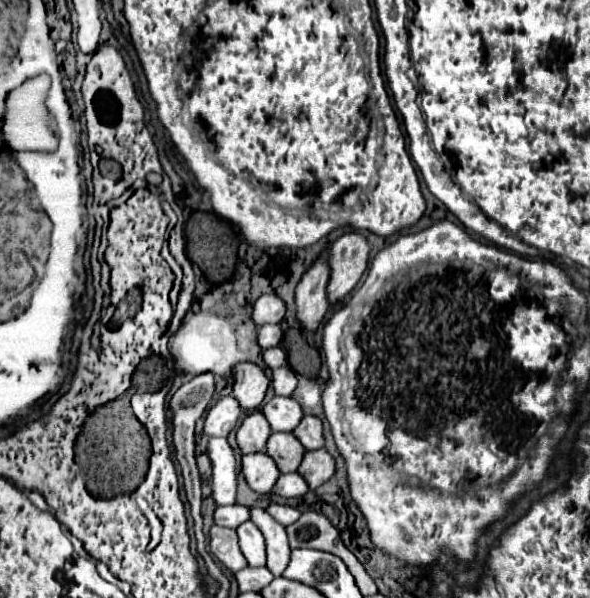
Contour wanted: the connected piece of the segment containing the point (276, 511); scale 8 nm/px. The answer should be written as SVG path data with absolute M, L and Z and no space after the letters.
M272 503L272 505L266 507L266 511L268 511L280 525L284 525L284 527L288 527L288 525L294 523L294 521L298 521L298 517L300 517L300 511L294 509L294 507L290 507L290 505L276 505L276 503Z

